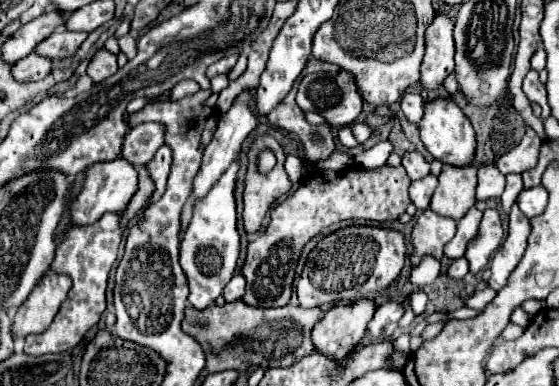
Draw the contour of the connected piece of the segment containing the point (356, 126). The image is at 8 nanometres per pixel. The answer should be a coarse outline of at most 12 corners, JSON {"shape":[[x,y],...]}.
{"shape":[[353,123],[349,127],[360,142],[366,142],[374,132],[368,124]]}

